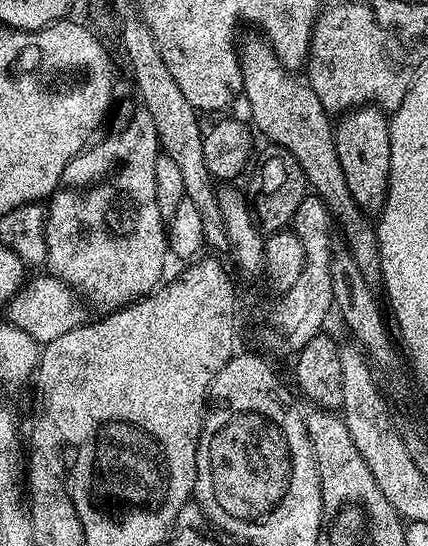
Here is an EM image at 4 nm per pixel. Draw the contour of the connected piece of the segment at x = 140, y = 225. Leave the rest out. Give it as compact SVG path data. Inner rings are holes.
M138 114L118 136L107 137L99 148L101 152L115 153L123 161L119 175L109 182L109 188L97 188L89 196L53 193L57 204L49 200L45 214L45 259L48 271L68 284L82 301L105 308L101 310L116 310L150 295L162 283L161 275L165 272L167 224L159 214L159 202L155 202L155 162L159 155L155 122L147 115Z

